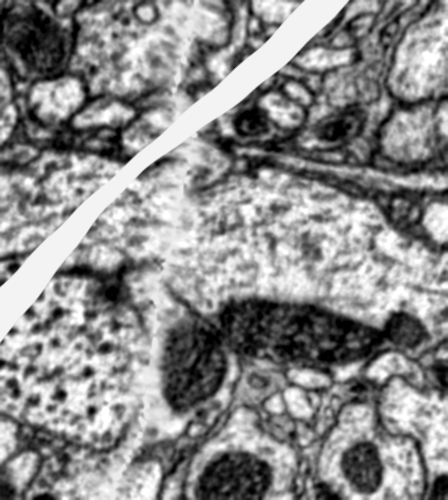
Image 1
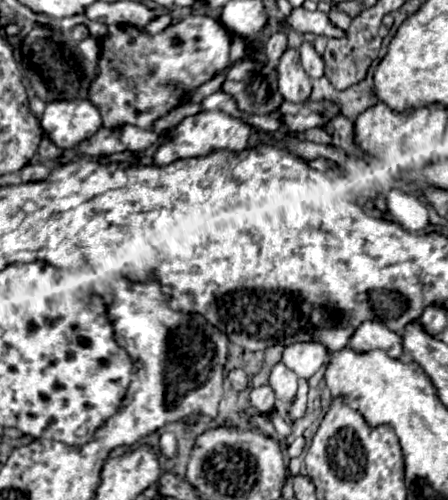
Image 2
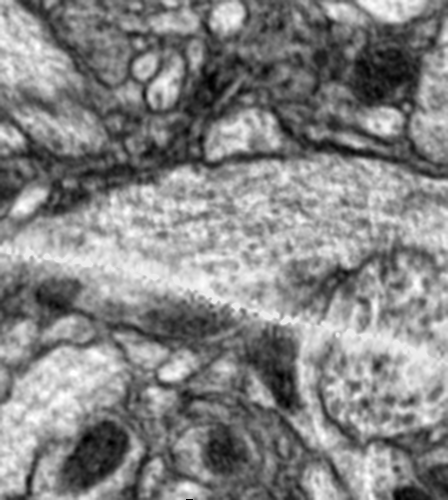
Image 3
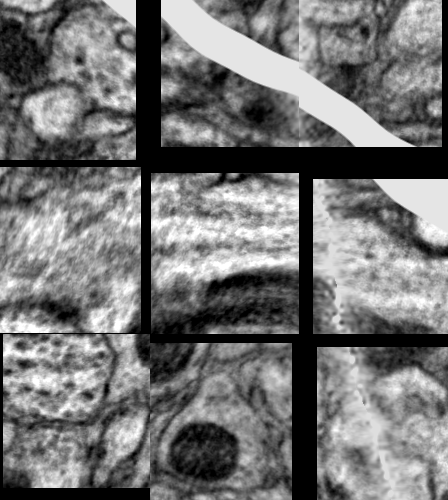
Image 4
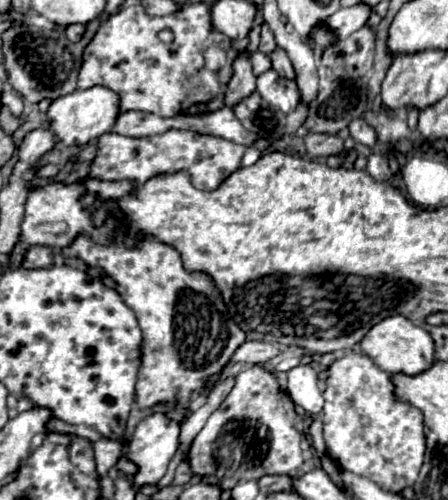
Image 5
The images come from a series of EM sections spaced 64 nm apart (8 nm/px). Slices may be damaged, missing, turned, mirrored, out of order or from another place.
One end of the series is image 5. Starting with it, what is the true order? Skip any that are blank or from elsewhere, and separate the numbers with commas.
5, 4, 1, 2, 3

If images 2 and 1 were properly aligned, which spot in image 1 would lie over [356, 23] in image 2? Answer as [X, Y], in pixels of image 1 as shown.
[353, 42]

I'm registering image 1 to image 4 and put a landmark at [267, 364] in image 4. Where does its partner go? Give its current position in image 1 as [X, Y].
[295, 396]

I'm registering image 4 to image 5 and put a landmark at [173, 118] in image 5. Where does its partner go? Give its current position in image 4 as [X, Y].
[169, 108]

